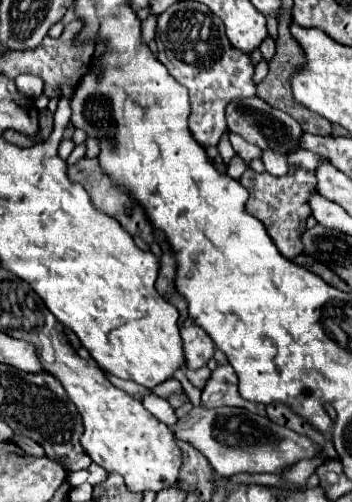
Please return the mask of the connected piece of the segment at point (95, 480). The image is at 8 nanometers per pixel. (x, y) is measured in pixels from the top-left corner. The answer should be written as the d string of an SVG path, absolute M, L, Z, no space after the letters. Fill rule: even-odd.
M91 463L89 465L89 469L87 469L87 483L91 483L91 485L99 485L101 481L105 481L107 479L107 471L103 469L103 467L99 467L99 465L95 465L95 463Z

